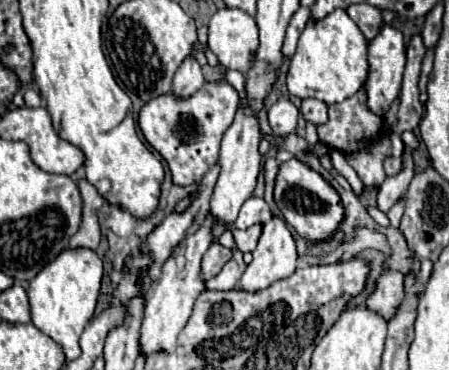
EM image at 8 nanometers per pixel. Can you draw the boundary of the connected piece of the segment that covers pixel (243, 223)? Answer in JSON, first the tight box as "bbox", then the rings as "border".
{"bbox":[235,197,273,229],"border":[[[249,197],[245,203],[243,203],[243,207],[241,207],[241,211],[239,211],[239,217],[237,217],[237,221],[235,221],[235,227],[237,229],[247,229],[247,227],[251,227],[251,225],[255,225],[255,223],[265,223],[265,221],[269,221],[273,217],[273,213],[271,213],[271,209],[269,209],[269,205],[265,203],[265,199],[259,199],[259,197]]]}

